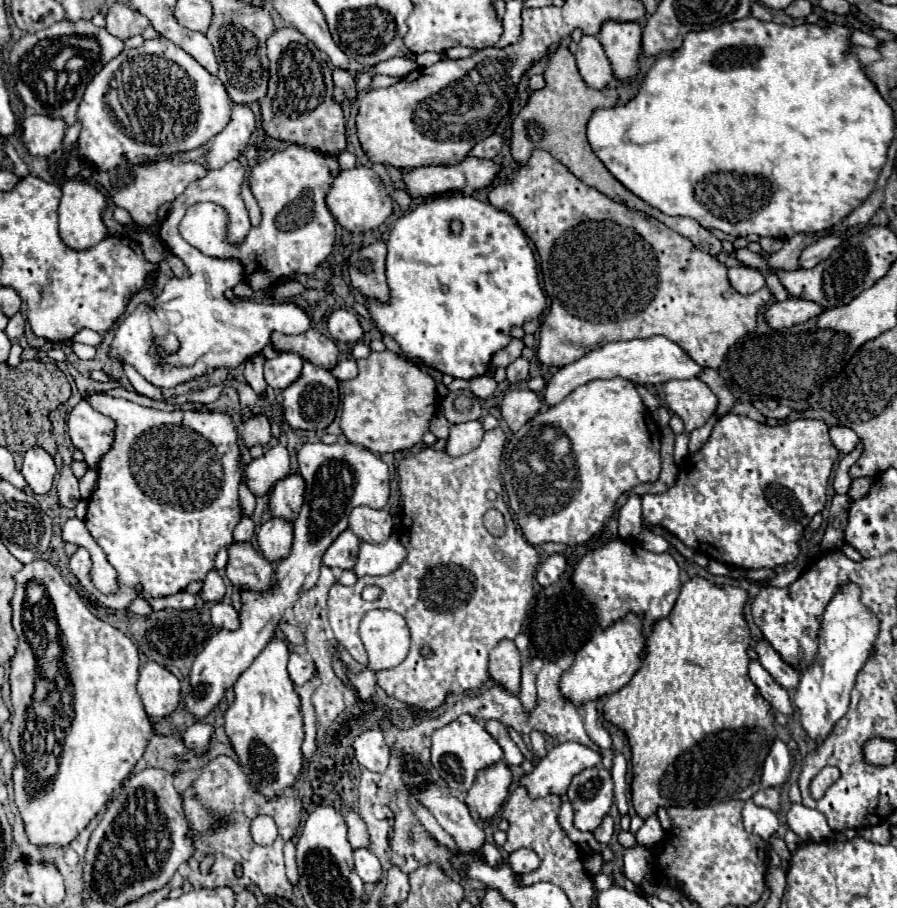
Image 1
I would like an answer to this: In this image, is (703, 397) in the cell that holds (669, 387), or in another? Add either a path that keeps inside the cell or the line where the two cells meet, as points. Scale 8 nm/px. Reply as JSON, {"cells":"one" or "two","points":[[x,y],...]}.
{"cells":"one","points":[[698,389]]}

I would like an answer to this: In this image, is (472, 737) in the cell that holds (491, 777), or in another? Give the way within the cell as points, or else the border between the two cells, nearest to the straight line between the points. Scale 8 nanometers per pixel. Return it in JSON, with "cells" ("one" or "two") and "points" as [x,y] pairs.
{"cells":"two","points":[[463,795],[468,793],[468,790],[474,785],[476,776],[482,770],[504,760]]}

